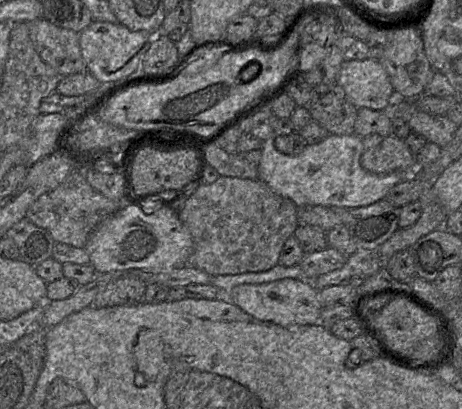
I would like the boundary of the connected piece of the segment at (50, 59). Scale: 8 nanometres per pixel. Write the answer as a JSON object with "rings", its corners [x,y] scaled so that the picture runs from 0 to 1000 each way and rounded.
{"rings":[[[93,46],[58,54],[65,93],[87,142],[134,188],[188,171],[171,83]]]}

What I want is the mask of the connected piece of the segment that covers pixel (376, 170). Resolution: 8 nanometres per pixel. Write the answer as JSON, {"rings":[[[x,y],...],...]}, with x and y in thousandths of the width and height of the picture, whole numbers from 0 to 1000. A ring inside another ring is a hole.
{"rings":[[[803,328],[784,337],[784,408],[807,425],[894,423],[903,411],[898,377],[877,340],[851,330]]]}

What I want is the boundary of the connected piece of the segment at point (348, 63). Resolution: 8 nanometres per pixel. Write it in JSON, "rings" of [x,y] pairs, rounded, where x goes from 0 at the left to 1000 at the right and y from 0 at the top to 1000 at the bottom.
{"rings":[[[801,139],[786,147],[745,147],[729,205],[775,267],[848,269],[855,225],[823,147]]]}

